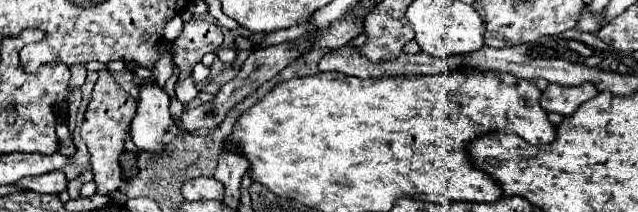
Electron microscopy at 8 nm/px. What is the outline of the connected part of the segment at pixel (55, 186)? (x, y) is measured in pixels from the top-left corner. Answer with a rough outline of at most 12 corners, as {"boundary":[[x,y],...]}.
{"boundary":[[62,171],[20,179],[22,189],[58,195],[66,189]]}

